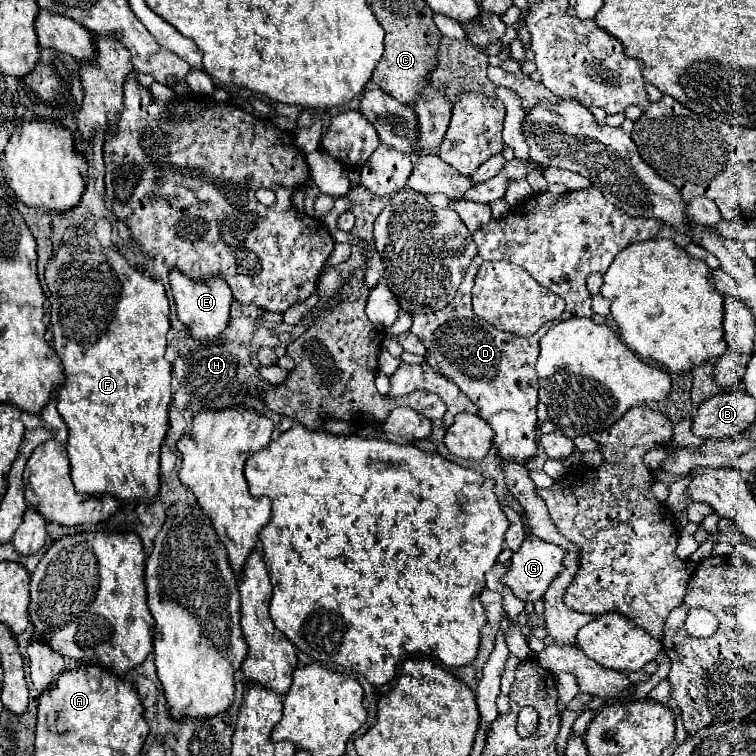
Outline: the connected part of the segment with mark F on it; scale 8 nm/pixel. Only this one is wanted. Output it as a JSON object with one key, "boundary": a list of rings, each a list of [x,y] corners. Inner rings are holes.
{"boundary":[[[88,238],[86,242],[66,242],[64,246],[60,246],[50,264],[46,266],[46,282],[50,288],[50,328],[54,332],[54,348],[64,364],[64,372],[66,372],[66,382],[64,386],[58,390],[58,412],[64,418],[66,426],[68,426],[68,458],[70,458],[70,466],[72,466],[72,482],[76,492],[86,494],[86,496],[96,496],[96,494],[110,494],[118,500],[124,502],[154,502],[154,498],[158,496],[158,488],[160,488],[160,448],[162,442],[166,438],[168,432],[168,410],[172,404],[172,366],[166,360],[166,334],[170,330],[170,320],[168,320],[168,298],[164,292],[164,286],[158,280],[152,280],[150,276],[146,276],[144,272],[136,270],[134,266],[130,266],[112,246],[102,246],[98,244],[96,238]]]}

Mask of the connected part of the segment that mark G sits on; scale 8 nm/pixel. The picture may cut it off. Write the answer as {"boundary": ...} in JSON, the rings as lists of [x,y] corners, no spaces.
{"boundary":[[[534,534],[526,536],[526,540],[522,542],[522,546],[518,548],[518,552],[514,552],[512,556],[512,566],[510,570],[504,574],[502,578],[502,584],[508,586],[512,590],[512,594],[516,598],[520,598],[522,602],[530,604],[530,602],[536,602],[544,596],[544,592],[548,590],[550,582],[566,568],[564,566],[564,558],[566,558],[566,550],[556,546],[556,544],[548,544],[548,542],[542,542],[540,538],[536,538]]]}

